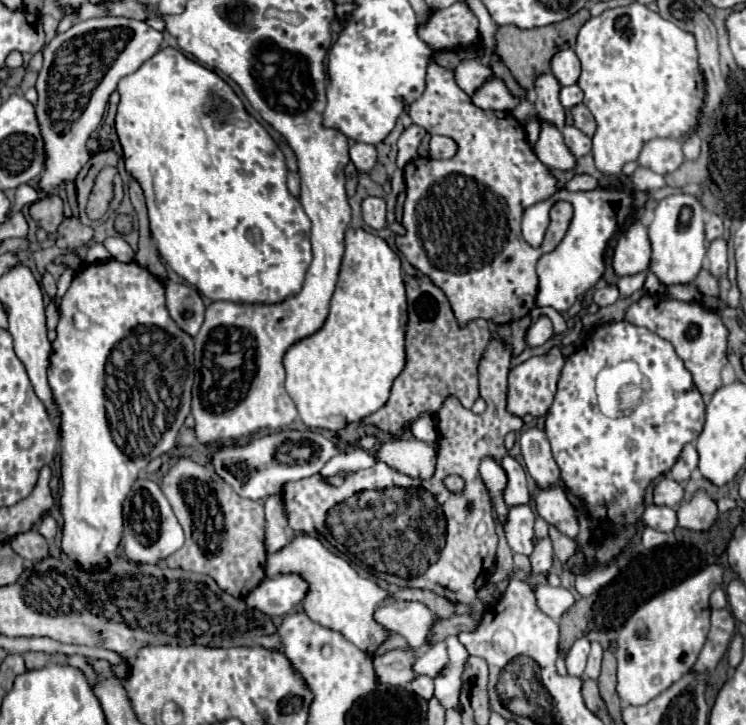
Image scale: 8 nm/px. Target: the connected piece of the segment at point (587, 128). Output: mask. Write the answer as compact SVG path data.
M583 104L573 108L573 120L575 120L575 126L583 130L587 136L591 138L595 136L595 118L591 118L591 112Z

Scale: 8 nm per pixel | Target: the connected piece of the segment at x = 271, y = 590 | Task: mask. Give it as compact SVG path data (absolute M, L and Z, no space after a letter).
M287 574L265 578L245 600L267 616L285 616L307 596L307 580L287 580Z

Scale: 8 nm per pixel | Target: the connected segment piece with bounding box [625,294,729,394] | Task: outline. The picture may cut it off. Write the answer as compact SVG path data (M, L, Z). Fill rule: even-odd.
M645 294L639 302L629 306L625 320L669 340L675 346L677 356L685 362L685 368L693 374L693 382L701 394L713 394L721 386L721 368L727 364L729 330L715 310L705 308L699 302L681 302L669 296Z

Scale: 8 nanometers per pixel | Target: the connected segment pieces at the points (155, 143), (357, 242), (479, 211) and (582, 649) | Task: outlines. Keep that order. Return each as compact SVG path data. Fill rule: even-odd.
M161 48L161 52L149 58L135 74L125 76L119 82L117 90L121 94L121 102L117 108L115 128L119 134L119 142L123 146L125 166L145 190L151 236L163 260L183 280L187 280L191 286L195 286L203 296L207 296L213 302L225 300L225 302L247 302L247 304L275 304L275 302L285 302L287 298L291 298L291 294L297 294L303 284L303 274L307 272L307 266L311 262L311 242L309 242L311 222L305 216L299 200L287 190L287 166L285 166L283 152L271 140L267 130L245 112L243 102L237 98L231 86L223 82L213 70L207 70L195 60L189 60L179 50Z
M347 228L345 254L339 270L337 288L331 298L331 312L323 328L295 346L291 346L283 358L287 370L285 388L293 398L301 420L307 428L321 428L339 432L351 422L361 422L375 414L391 396L395 378L405 368L405 328L407 328L407 298L401 276L401 260L389 248L389 244L365 230Z
M433 62L427 70L427 88L421 98L409 106L409 116L429 134L453 138L459 150L449 160L417 158L403 168L407 200L403 204L401 224L407 228L407 234L397 236L397 248L417 270L429 276L447 294L459 324L467 324L475 318L493 320L495 324L509 324L527 316L535 308L539 288L535 264L541 252L533 250L523 240L521 218L527 206L543 202L551 198L555 190L559 190L557 178L547 166L543 166L543 162L539 162L539 158L535 158L523 126L517 124L511 112L481 110L473 106L469 96L455 84L453 72L439 68Z
M579 638L573 648L569 650L565 662L567 662L567 672L571 676L583 676L583 670L585 670L585 664L587 664L587 656L589 656L589 648L591 648L591 642L587 638Z

